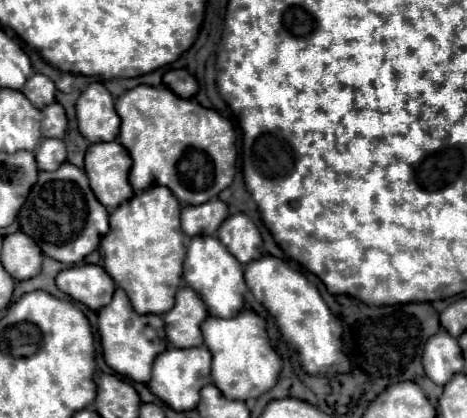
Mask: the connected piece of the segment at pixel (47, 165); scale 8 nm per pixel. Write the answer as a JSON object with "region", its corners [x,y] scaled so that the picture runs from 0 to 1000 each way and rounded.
{"region":[[[92,333],[75,361],[75,380],[88,409],[122,409],[143,380],[139,342],[131,333]]]}

